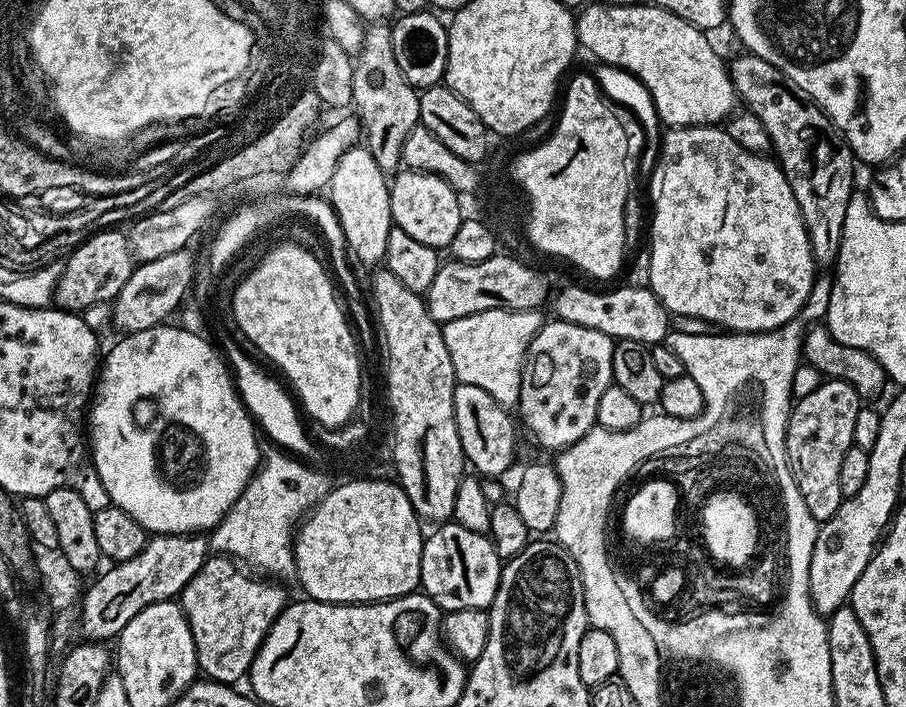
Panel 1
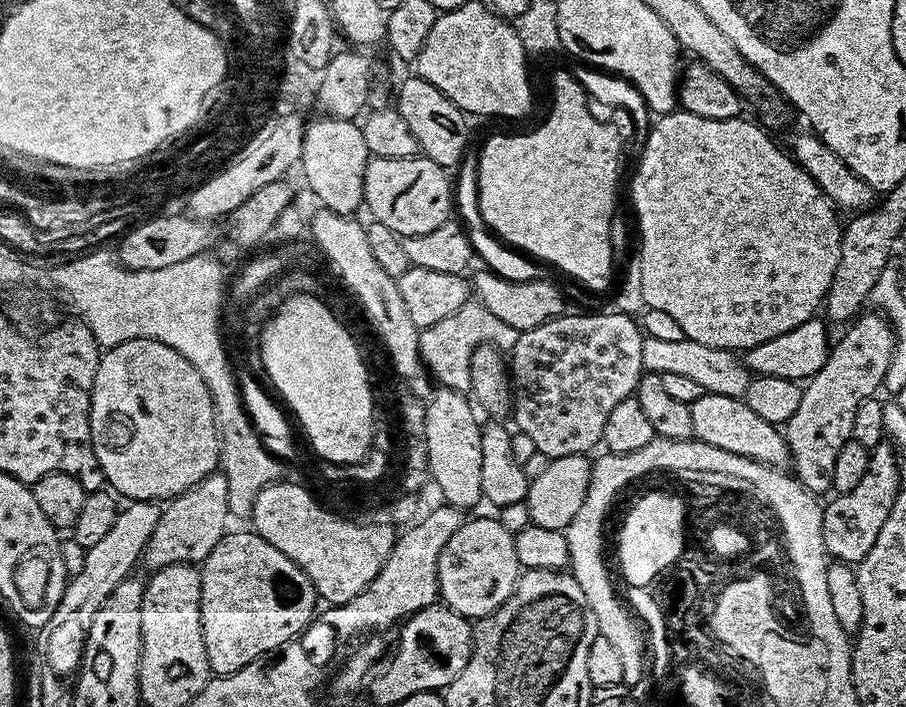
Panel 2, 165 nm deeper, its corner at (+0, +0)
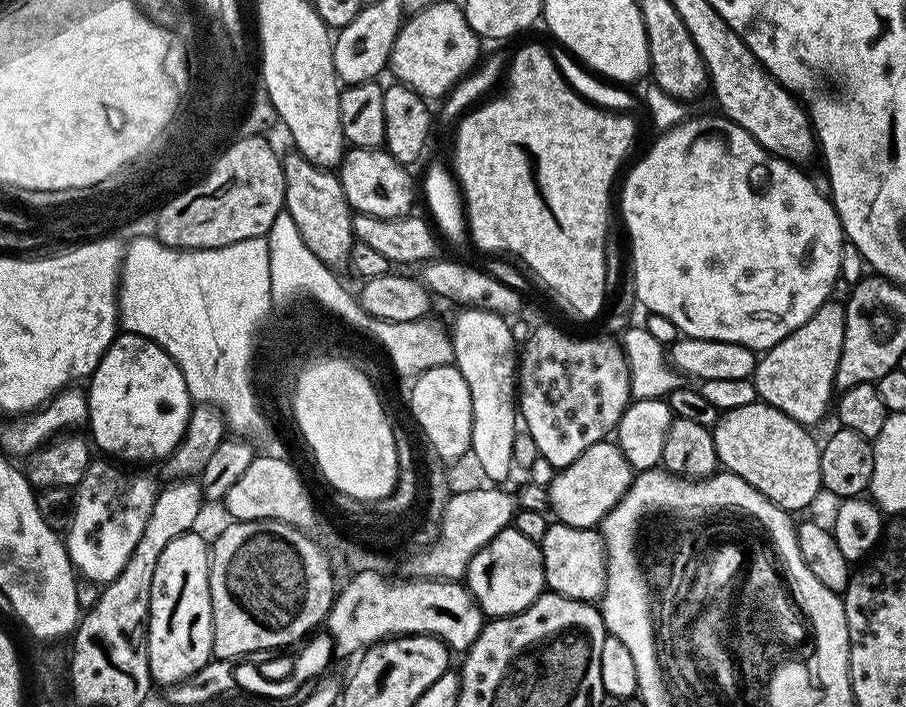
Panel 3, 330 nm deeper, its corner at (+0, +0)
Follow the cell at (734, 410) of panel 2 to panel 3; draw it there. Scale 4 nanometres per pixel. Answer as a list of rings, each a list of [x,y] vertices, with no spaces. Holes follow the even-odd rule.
[[[763,402],[724,412],[711,429],[716,459],[723,471],[738,474],[758,494],[766,494],[770,502],[793,514],[810,507],[822,492],[821,445],[808,432],[805,425]]]

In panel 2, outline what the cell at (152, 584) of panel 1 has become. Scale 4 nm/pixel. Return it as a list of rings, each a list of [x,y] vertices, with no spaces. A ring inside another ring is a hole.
[[[217,470],[210,473],[206,478],[202,478],[192,488],[186,489],[181,496],[174,496],[163,505],[163,512],[158,520],[154,532],[149,536],[145,544],[142,557],[142,564],[148,567],[148,570],[174,566],[175,564],[199,565],[218,546],[218,542],[229,531],[230,513],[228,510],[229,490],[226,484],[224,473]]]

